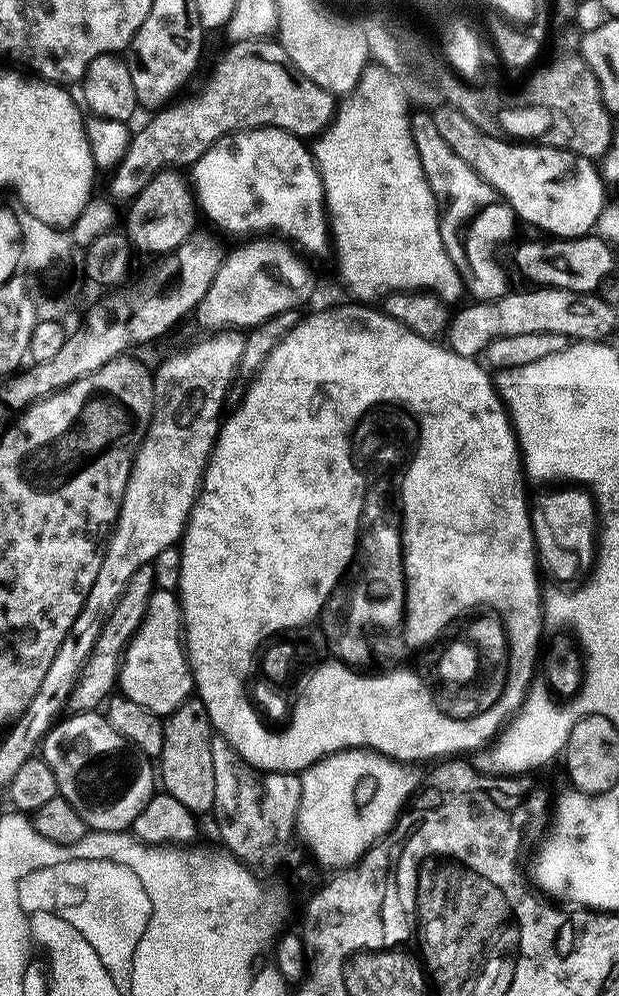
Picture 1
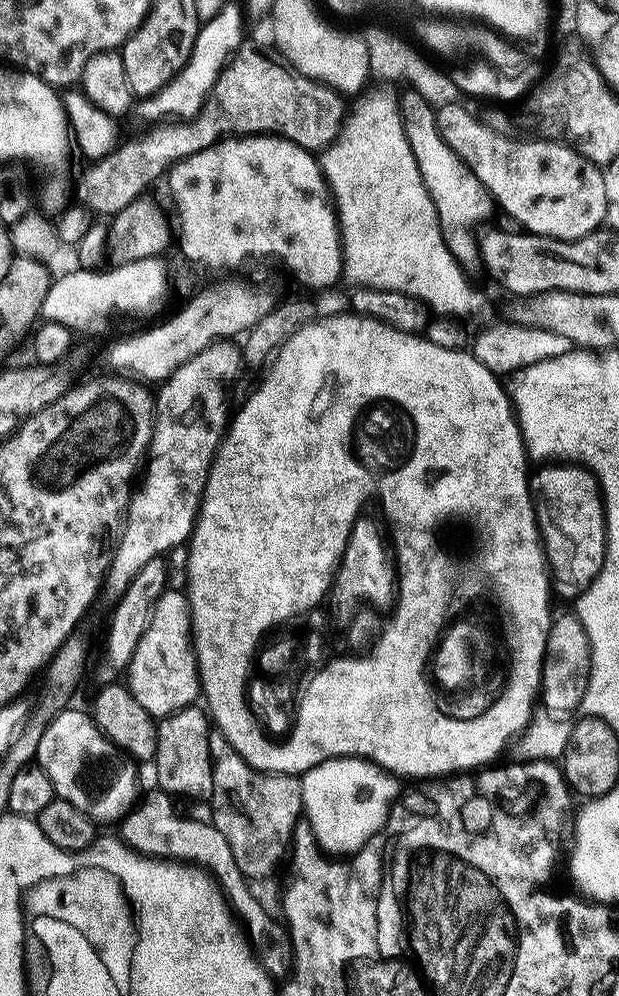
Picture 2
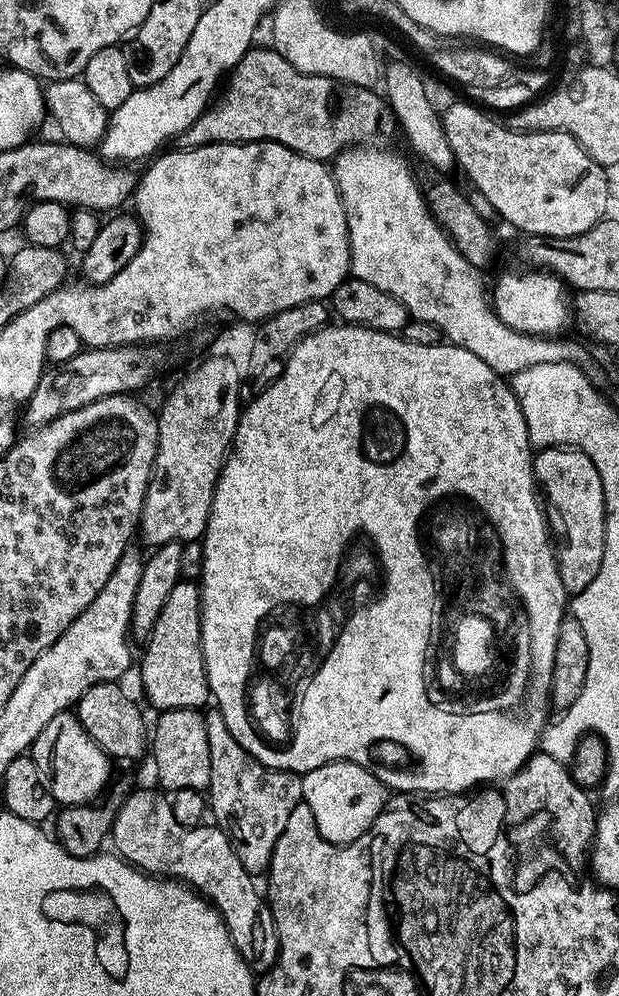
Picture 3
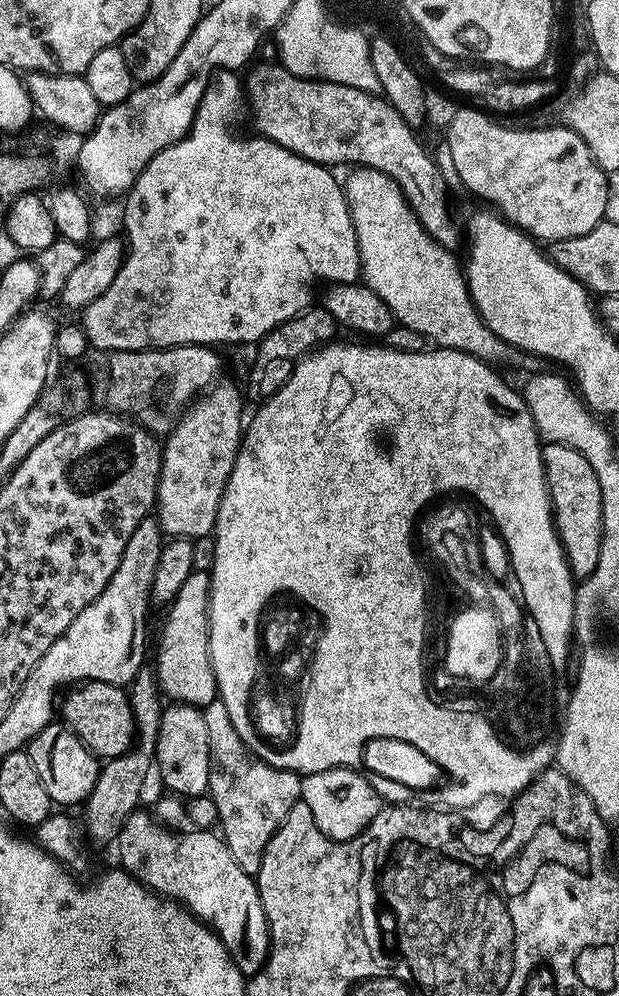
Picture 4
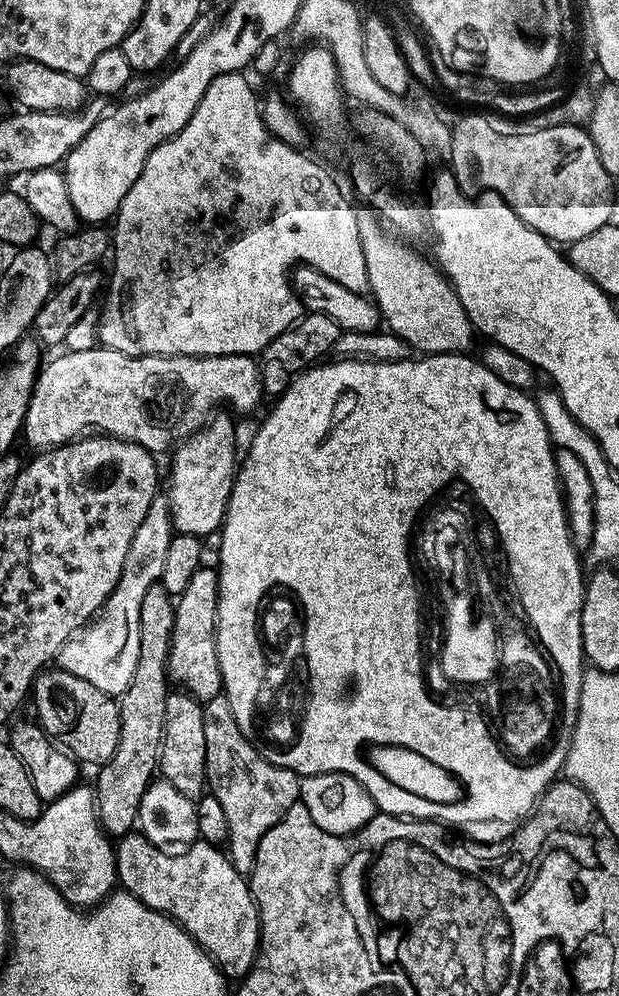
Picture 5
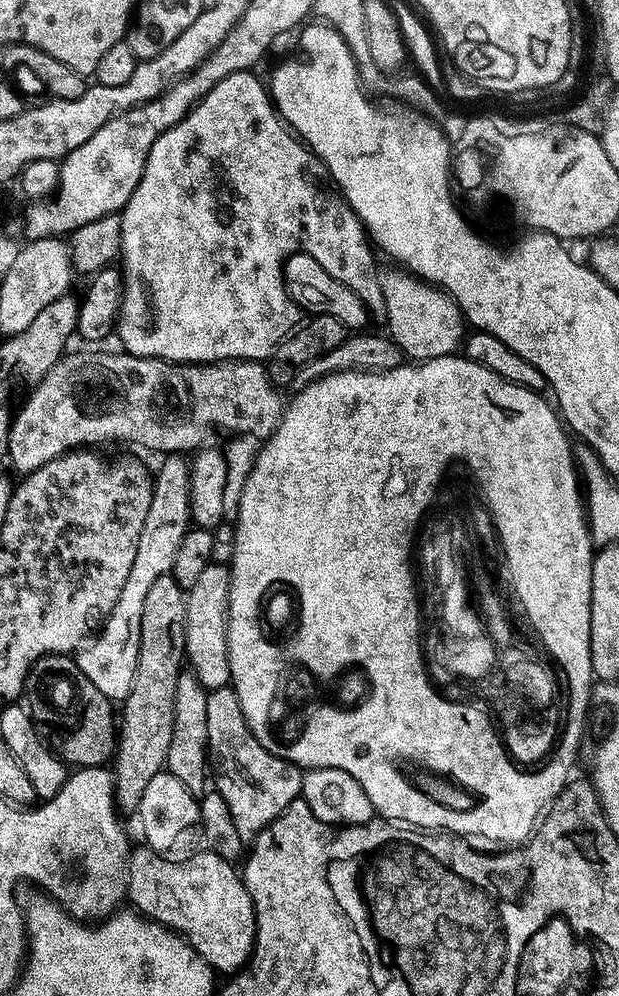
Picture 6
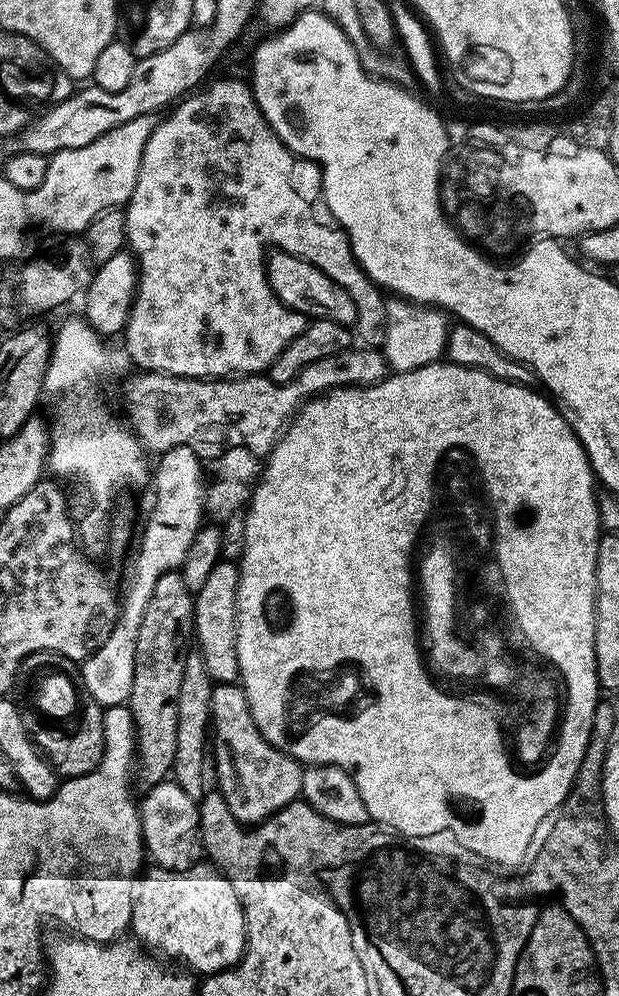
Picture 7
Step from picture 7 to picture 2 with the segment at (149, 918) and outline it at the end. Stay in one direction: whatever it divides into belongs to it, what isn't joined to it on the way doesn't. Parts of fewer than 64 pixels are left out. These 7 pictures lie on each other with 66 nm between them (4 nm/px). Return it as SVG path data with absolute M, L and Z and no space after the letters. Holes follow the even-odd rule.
M153 790L145 796L143 793L138 802L133 804L119 821L119 839L143 857L159 858L164 862L183 862L211 874L242 924L244 919L246 940L260 967L273 978L287 977L292 966L292 942L288 938L285 925L277 917L276 921L248 889L251 888L249 881L245 880L244 875L238 870L234 854L230 854L230 842L222 838L222 834L211 822L204 821L203 824L200 820L187 820L176 813L176 808L172 804L175 804L173 797L166 792Z

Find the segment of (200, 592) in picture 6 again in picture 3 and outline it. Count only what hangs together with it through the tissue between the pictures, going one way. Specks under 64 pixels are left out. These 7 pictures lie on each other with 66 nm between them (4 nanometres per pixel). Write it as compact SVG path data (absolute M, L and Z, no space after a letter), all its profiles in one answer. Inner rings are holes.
M181 578L170 590L170 598L166 598L166 606L162 606L162 614L158 614L158 622L154 622L154 630L143 645L144 657L139 657L140 684L148 695L150 703L156 710L169 708L203 709L204 703L209 703L210 693L208 679L204 669L204 655L202 654L202 630L200 629L200 585L196 580Z

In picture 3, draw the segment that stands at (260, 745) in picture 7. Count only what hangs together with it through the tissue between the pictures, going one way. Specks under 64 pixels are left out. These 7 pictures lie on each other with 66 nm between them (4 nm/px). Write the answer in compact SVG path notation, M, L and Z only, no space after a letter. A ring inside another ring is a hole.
M215 710L204 712L206 722L206 738L210 742L210 782L206 789L206 800L210 805L210 816L214 819L215 827L220 828L230 842L234 854L238 854L238 862L256 878L267 873L274 846L278 838L282 838L282 830L286 830L286 822L290 819L290 813L294 806L302 803L303 782L295 772L282 772L278 768L267 768L262 762L258 762L238 742L234 742L234 734L226 730L222 714Z

